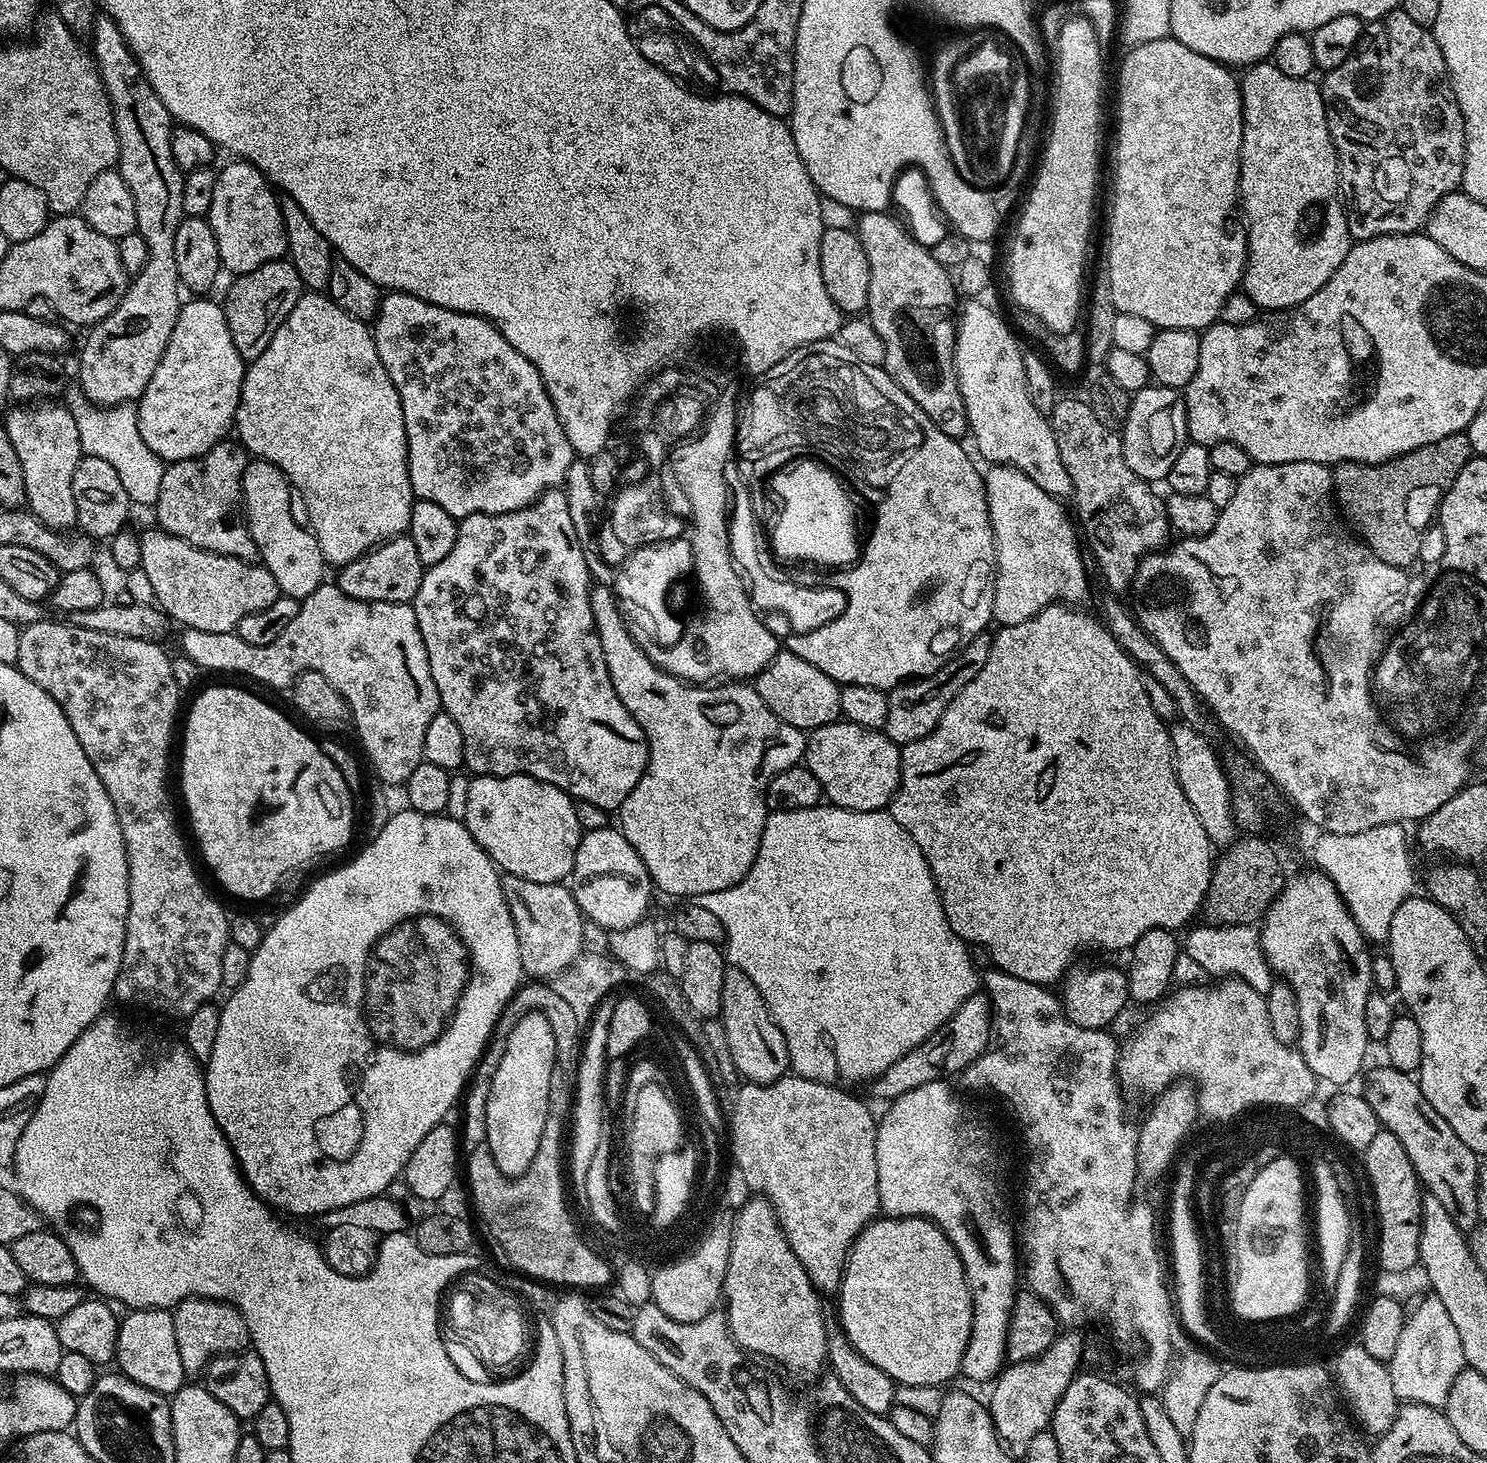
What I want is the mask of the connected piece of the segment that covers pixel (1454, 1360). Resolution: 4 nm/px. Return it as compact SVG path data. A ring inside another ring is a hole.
M1425 1295L1421 1305L1407 1313L1402 1338L1398 1338L1398 1346L1386 1365L1397 1401L1443 1409L1450 1386L1454 1386L1454 1378L1458 1378L1466 1365L1457 1327L1436 1295Z

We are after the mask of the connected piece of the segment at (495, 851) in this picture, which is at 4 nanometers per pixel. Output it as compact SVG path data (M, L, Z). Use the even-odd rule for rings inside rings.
M472 776L462 822L470 830L474 842L484 848L484 853L501 873L547 884L567 881L572 875L574 854L582 835L576 801L550 782L542 782L533 776Z

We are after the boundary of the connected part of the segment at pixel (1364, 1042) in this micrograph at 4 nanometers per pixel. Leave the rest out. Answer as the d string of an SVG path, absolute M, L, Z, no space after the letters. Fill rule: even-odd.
M1319 870L1289 875L1276 900L1264 913L1259 925L1261 950L1273 973L1294 990L1298 1002L1300 1039L1298 1050L1317 1081L1348 1086L1360 1072L1370 1041L1366 1034L1366 998L1372 984L1372 960L1368 957L1369 941L1358 930L1344 900L1330 878Z

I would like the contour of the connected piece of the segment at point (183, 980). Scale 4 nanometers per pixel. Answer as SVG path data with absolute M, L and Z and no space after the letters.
M45 618L42 621L34 622L20 628L20 637L18 638L18 658L16 659L16 667L20 669L22 674L26 674L26 678L30 678L30 682L34 682L38 686L42 686L42 690L46 690L46 694L50 694L50 698L54 698L54 702L58 702L58 706L62 710L62 714L66 714L66 718L70 722L70 726L74 730L74 734L78 738L78 742L82 742L82 750L86 750L86 758L90 758L90 762L94 766L94 770L98 774L98 778L102 778L102 786L106 786L106 794L110 794L110 802L114 802L114 810L118 814L118 822L122 826L122 838L126 846L126 858L128 859L128 889L130 890L130 906L128 907L128 917L126 918L126 938L124 939L124 953L122 954L122 966L120 972L116 976L116 991L114 993L115 999L121 1000L122 1003L137 1004L140 1008L149 1008L152 1012L157 1012L160 1016L173 1016L177 1022L183 1022L188 1019L190 1014L194 1014L194 1010L198 1010L198 1006L209 1003L213 999L212 995L216 991L221 991L222 984L222 954L226 950L226 946L230 943L228 939L228 921L230 919L229 913L224 913L224 908L215 900L214 897L208 893L206 885L200 881L200 876L196 873L196 868L192 865L192 860L188 857L188 848L184 845L184 836L180 833L180 824L176 821L176 808L172 805L172 796L168 793L168 751L172 748L172 727L176 724L176 711L180 708L180 696L182 696L182 689L174 682L174 675L171 669L172 659L171 655L167 655L159 648L160 644L156 640L139 640L138 638L122 637L118 634L99 633L98 630L83 629L82 626L72 625L69 622L62 622L52 620L52 618Z

